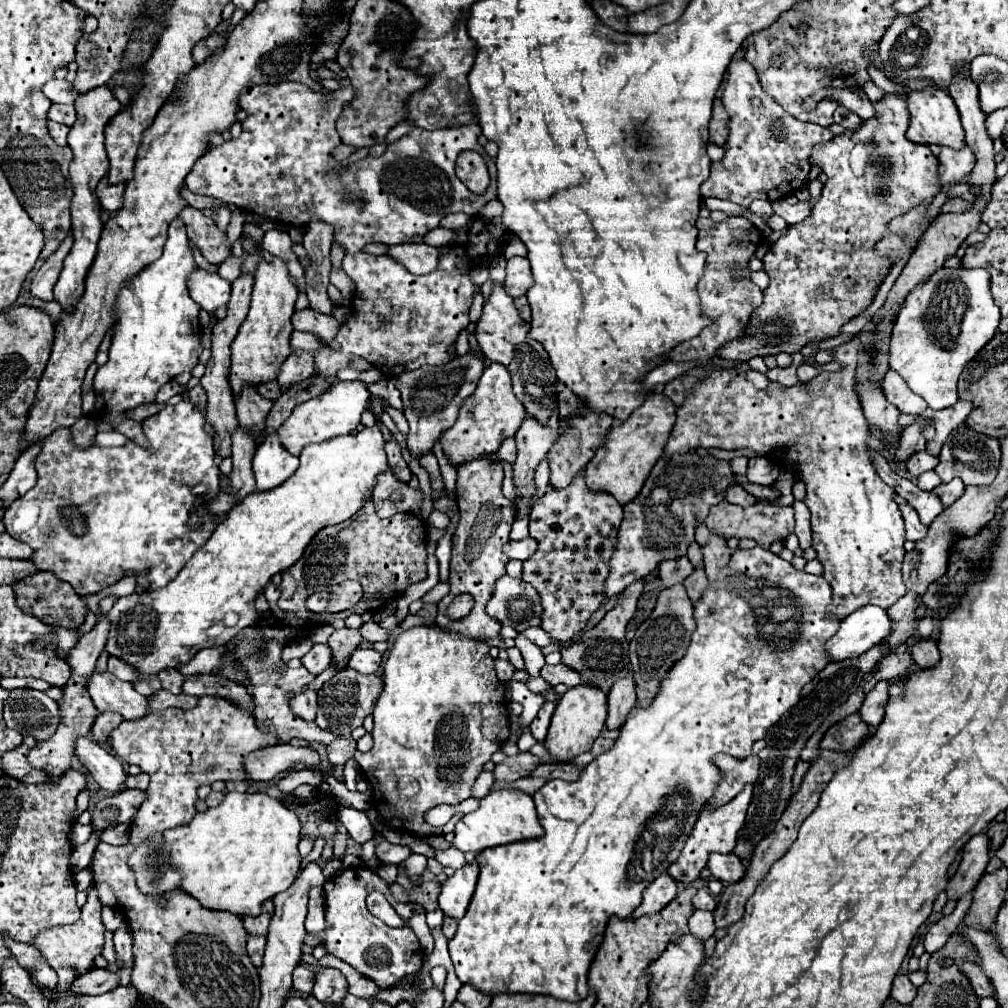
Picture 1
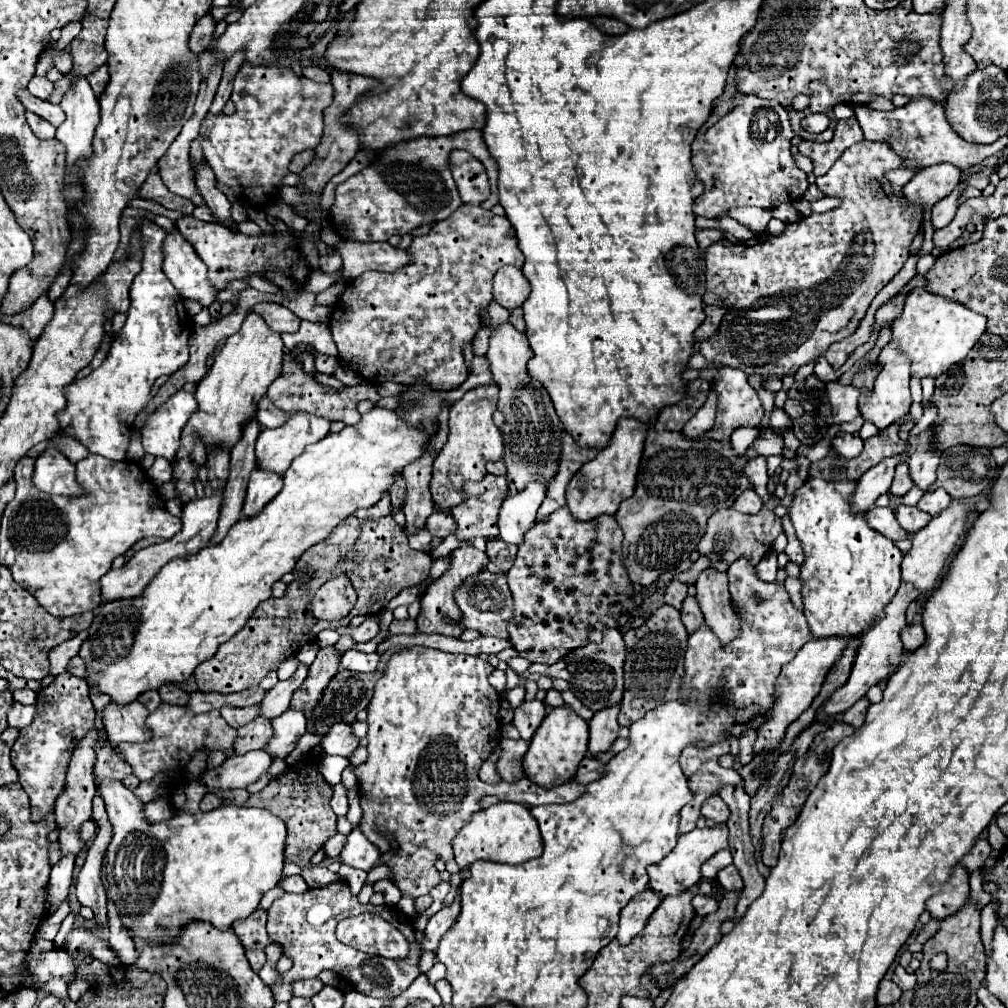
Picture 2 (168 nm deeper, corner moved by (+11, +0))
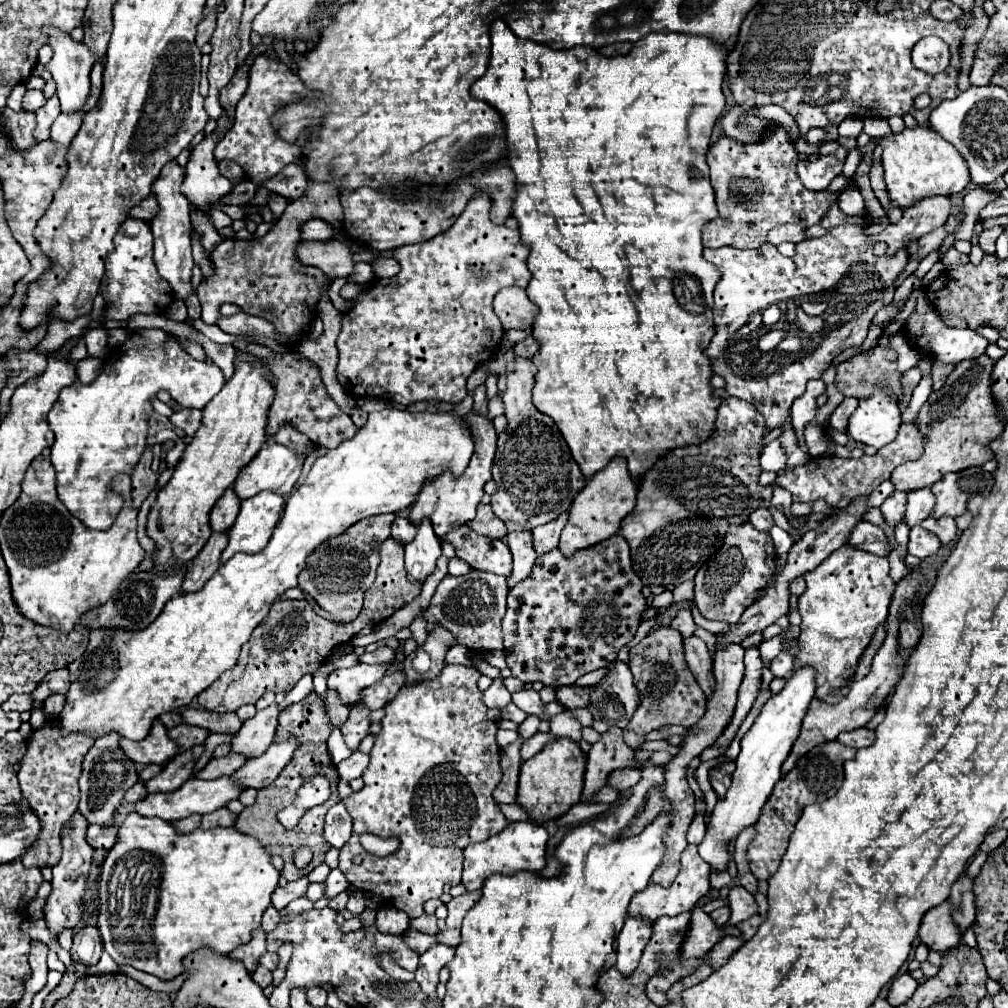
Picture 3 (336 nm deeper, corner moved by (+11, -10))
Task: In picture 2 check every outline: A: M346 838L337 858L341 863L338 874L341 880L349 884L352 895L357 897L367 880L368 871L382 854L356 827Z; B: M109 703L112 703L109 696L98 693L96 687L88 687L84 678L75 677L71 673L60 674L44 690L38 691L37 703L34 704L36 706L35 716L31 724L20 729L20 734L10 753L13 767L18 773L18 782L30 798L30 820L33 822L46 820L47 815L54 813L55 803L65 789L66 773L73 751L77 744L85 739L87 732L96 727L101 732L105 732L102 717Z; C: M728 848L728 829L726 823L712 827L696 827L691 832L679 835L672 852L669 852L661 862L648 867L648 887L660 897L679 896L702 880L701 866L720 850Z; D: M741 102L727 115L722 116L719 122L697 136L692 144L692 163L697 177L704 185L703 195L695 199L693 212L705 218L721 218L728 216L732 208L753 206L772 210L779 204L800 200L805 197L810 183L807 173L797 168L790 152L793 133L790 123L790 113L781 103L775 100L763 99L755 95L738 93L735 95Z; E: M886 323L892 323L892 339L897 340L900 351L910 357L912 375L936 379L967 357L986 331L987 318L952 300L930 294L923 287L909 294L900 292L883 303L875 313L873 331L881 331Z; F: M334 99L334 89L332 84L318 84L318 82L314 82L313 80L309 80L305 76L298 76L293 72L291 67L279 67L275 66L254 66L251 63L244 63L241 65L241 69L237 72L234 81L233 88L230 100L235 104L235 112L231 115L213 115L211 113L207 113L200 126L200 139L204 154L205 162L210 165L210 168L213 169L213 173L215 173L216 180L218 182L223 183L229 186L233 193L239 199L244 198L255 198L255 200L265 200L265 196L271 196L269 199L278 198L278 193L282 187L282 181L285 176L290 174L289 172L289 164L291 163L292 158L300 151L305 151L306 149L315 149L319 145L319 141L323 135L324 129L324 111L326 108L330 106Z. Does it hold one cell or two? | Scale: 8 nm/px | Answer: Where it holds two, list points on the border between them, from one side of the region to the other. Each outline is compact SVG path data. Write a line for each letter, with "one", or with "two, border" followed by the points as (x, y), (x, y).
A: two, border (341, 864), (346, 863), (352, 867), (364, 869), (367, 872)
B: two, border (90, 687), (89, 699), (95, 711), (93, 721), (95, 727)
C: one
D: one
E: two, border (908, 294), (902, 304), (902, 310), (892, 323)
F: one

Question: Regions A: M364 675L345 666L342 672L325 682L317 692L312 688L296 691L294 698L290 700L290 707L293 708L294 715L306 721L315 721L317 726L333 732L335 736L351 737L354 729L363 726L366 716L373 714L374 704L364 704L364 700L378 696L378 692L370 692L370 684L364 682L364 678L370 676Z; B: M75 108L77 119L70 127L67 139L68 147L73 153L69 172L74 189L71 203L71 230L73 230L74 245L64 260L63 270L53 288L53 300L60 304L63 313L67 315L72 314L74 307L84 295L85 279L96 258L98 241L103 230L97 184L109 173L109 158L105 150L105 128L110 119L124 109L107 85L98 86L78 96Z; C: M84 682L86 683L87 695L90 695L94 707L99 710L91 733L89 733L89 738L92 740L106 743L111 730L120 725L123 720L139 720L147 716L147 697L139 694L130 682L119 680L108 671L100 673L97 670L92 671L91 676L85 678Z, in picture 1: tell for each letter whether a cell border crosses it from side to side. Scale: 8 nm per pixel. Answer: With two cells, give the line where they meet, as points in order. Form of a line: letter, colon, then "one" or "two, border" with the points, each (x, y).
A: two, border (317, 692), (316, 706), (315, 720)
B: one
C: two, border (99, 712), (113, 710), (124, 719)

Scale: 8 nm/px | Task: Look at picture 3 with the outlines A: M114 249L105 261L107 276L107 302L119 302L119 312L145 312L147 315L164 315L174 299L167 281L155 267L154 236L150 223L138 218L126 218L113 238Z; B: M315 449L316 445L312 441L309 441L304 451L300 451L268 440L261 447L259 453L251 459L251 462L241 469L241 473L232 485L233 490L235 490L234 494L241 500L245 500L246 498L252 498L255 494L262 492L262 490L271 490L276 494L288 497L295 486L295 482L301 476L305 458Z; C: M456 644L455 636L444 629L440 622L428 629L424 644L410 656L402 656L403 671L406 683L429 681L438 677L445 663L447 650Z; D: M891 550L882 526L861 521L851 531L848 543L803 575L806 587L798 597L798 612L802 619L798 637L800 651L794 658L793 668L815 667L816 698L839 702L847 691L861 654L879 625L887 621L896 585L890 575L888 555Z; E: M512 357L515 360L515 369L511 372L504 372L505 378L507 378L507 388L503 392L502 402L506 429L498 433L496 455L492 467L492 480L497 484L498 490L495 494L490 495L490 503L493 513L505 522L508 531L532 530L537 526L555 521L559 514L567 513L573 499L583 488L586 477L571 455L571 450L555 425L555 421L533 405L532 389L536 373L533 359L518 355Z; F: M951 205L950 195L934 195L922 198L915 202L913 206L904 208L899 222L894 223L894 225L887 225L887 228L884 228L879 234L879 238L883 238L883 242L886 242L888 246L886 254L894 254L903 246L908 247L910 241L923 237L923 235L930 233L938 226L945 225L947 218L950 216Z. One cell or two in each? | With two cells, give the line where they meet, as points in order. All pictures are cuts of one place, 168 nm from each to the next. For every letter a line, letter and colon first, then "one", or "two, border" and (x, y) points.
A: one
B: one
C: one
D: two, border (848, 543), (876, 555), (887, 557)
E: one
F: one

